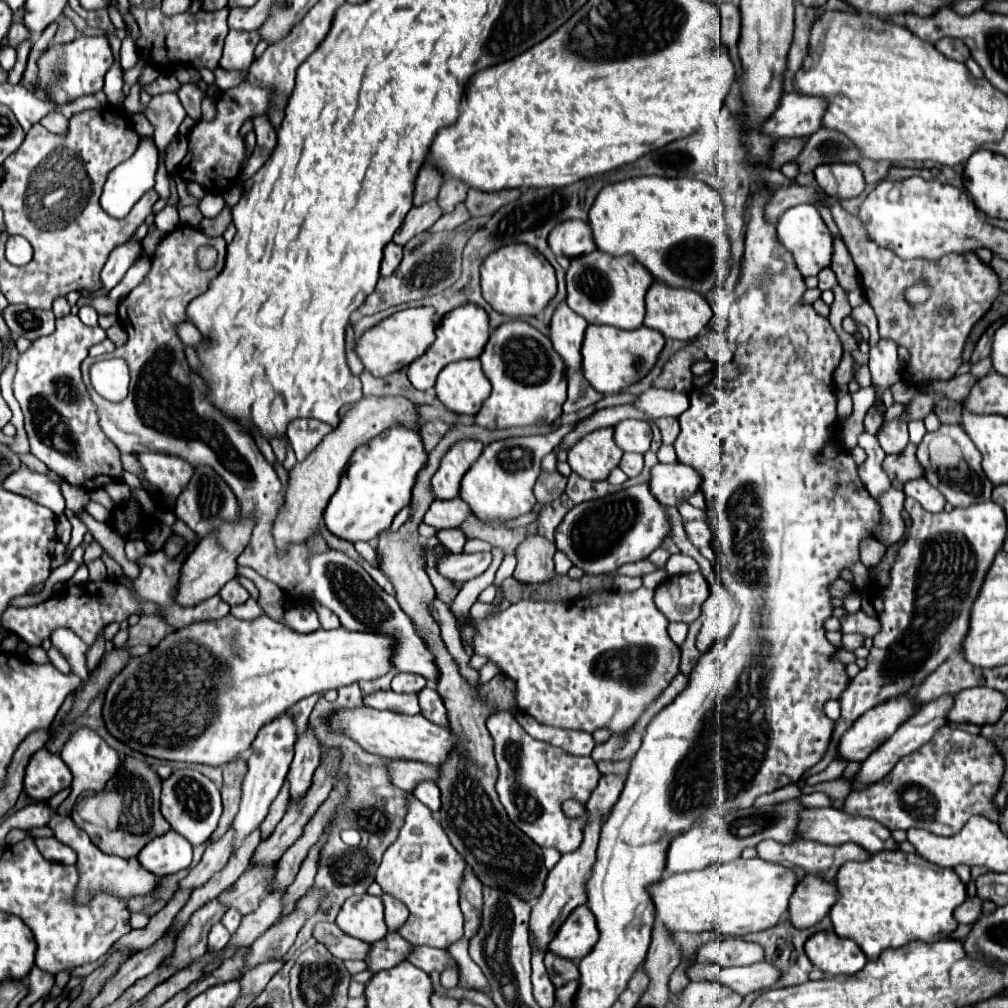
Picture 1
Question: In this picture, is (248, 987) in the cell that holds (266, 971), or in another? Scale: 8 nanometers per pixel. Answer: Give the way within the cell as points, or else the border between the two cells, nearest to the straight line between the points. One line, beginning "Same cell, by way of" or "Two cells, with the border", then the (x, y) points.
Same cell, by way of (255, 977)

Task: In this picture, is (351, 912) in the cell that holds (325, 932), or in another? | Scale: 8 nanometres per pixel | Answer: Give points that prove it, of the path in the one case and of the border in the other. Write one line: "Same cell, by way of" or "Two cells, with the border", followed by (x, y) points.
Two cells, with the border (336, 922), (336, 925), (338, 925), (338, 927), (346, 935), (349, 935), (350, 937), (355, 937), (360, 941), (365, 941), (366, 943), (371, 944)

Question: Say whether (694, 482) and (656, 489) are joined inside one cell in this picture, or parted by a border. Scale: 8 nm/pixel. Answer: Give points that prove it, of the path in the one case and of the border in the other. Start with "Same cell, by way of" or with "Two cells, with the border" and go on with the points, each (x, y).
Same cell, by way of (658, 487)

